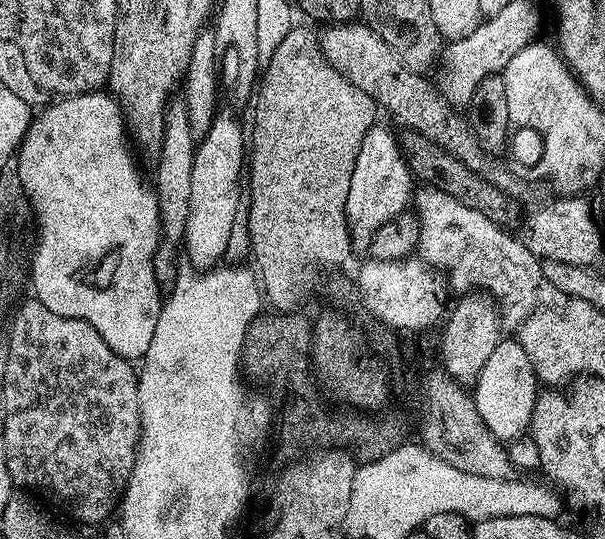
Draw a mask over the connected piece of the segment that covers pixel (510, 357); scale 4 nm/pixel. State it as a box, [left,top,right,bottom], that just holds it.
[474,338,538,441]

